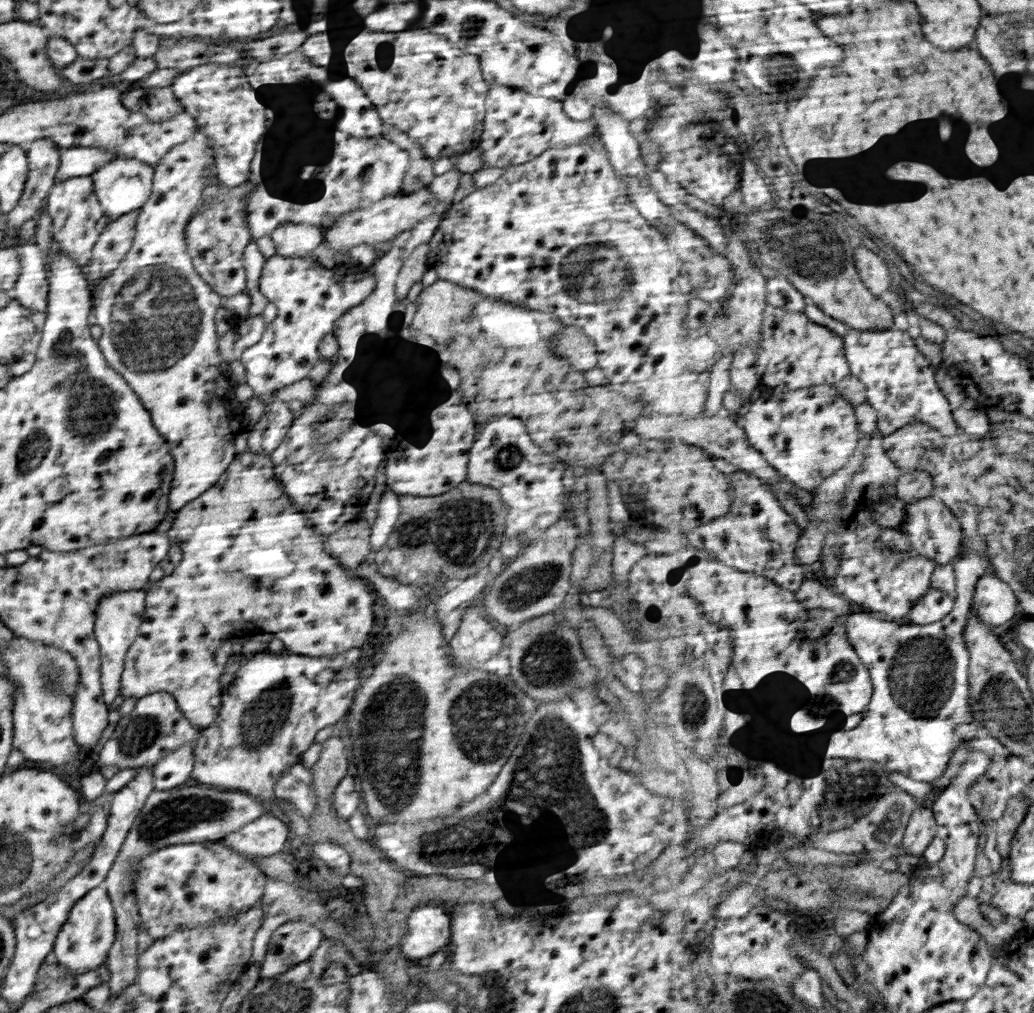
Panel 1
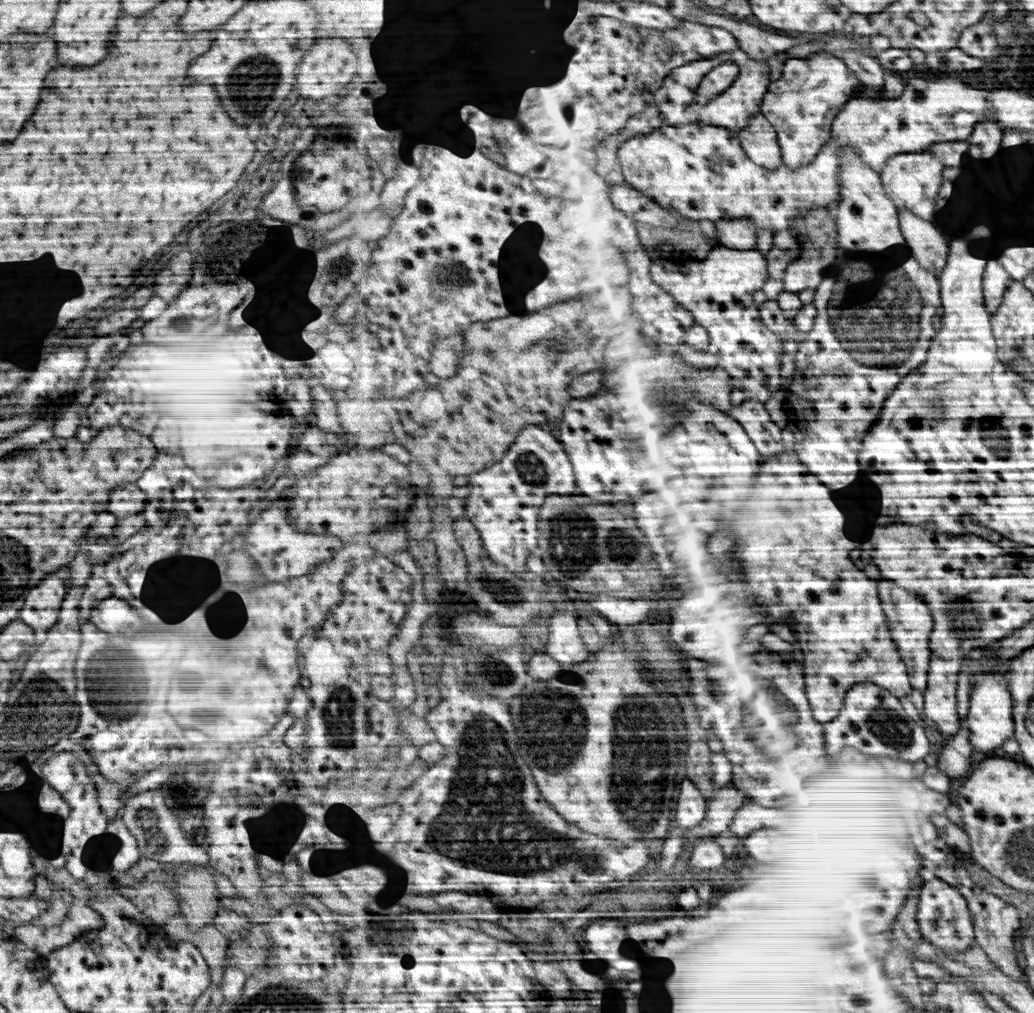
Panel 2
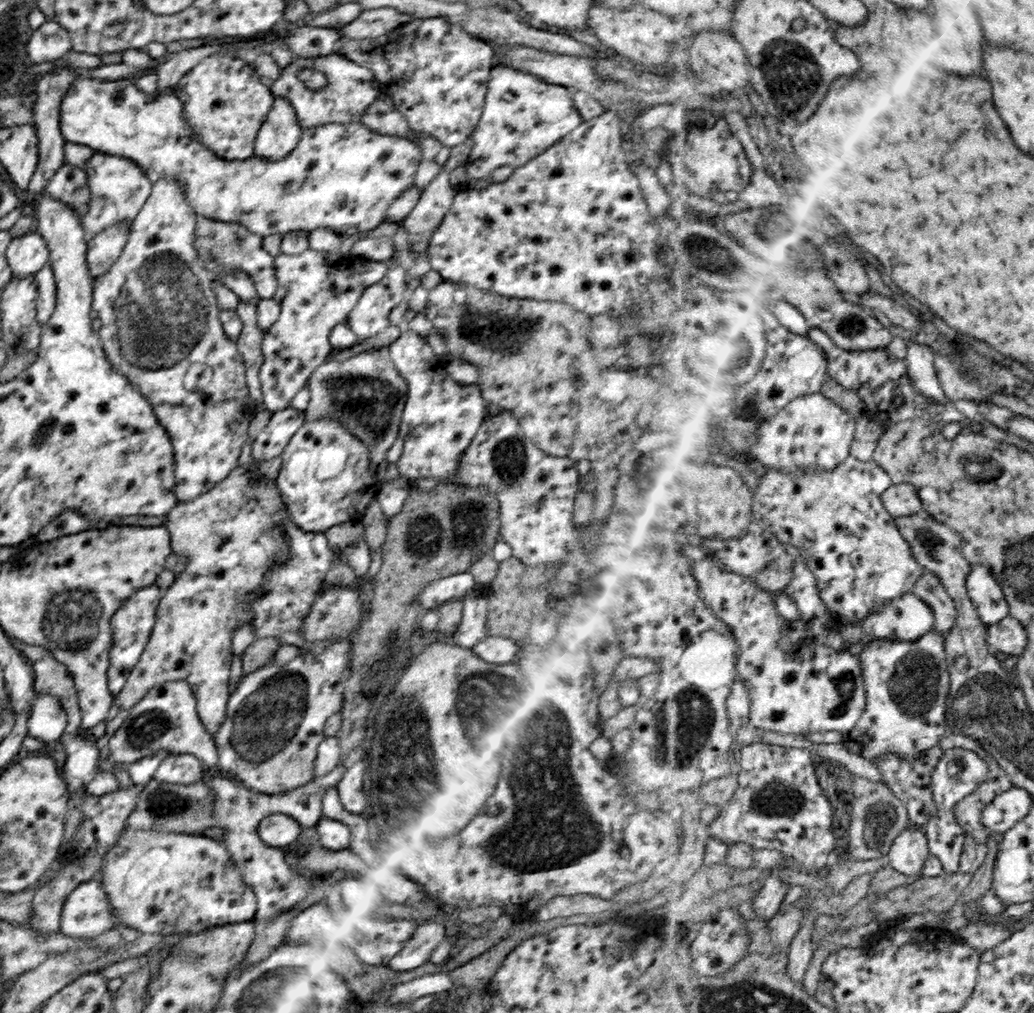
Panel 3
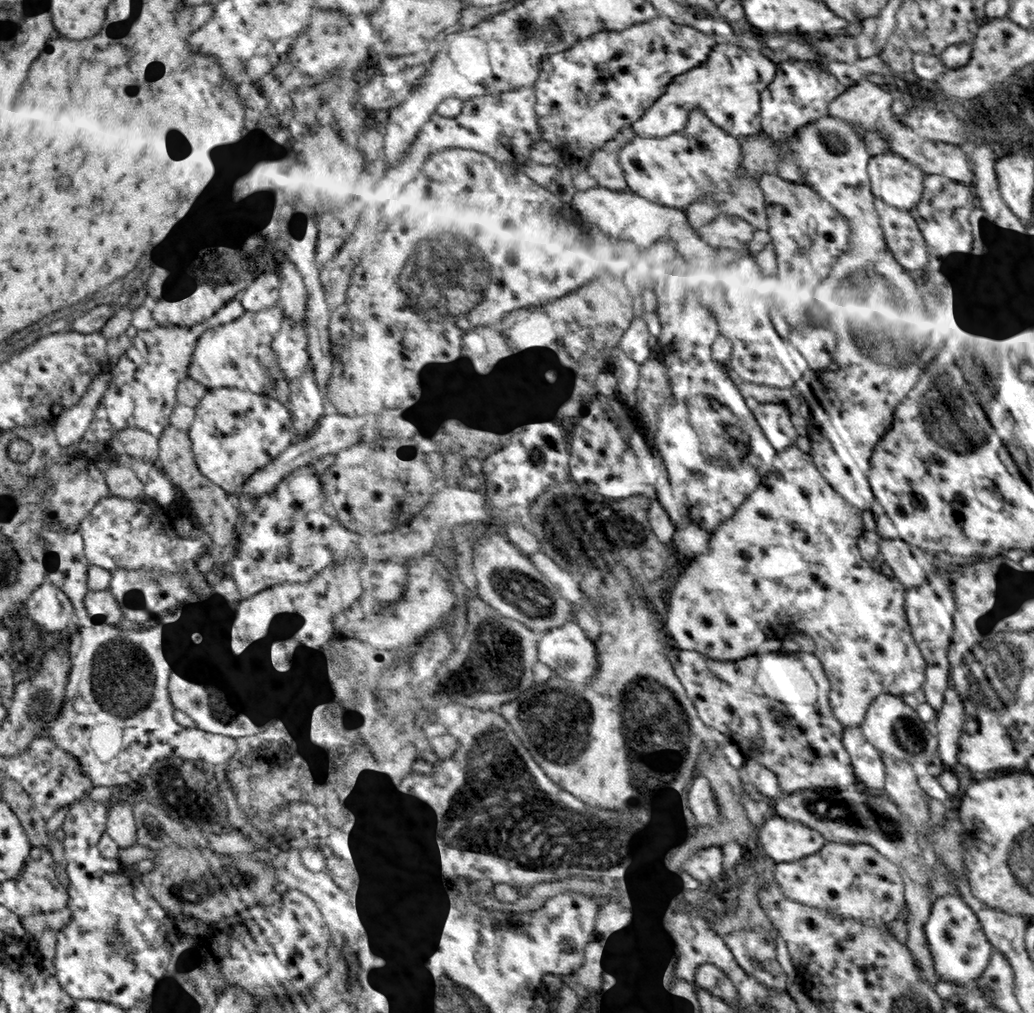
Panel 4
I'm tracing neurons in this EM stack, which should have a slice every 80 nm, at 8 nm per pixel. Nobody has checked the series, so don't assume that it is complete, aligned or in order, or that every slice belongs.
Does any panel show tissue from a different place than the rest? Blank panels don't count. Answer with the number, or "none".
none

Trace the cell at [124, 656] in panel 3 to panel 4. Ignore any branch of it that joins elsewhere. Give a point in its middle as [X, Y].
[971, 416]

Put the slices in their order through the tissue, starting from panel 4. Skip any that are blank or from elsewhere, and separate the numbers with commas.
4, 1, 2, 3

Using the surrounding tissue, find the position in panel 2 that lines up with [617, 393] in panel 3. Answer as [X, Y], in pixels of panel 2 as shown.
[424, 409]

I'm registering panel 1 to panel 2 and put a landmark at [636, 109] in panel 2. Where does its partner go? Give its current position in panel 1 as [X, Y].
[394, 117]

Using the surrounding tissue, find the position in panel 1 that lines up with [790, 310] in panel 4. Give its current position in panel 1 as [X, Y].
[254, 312]

